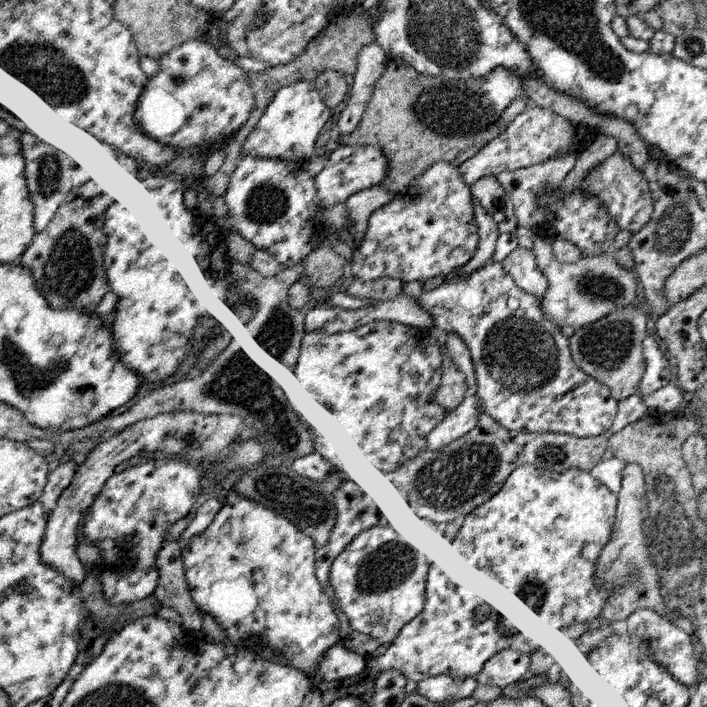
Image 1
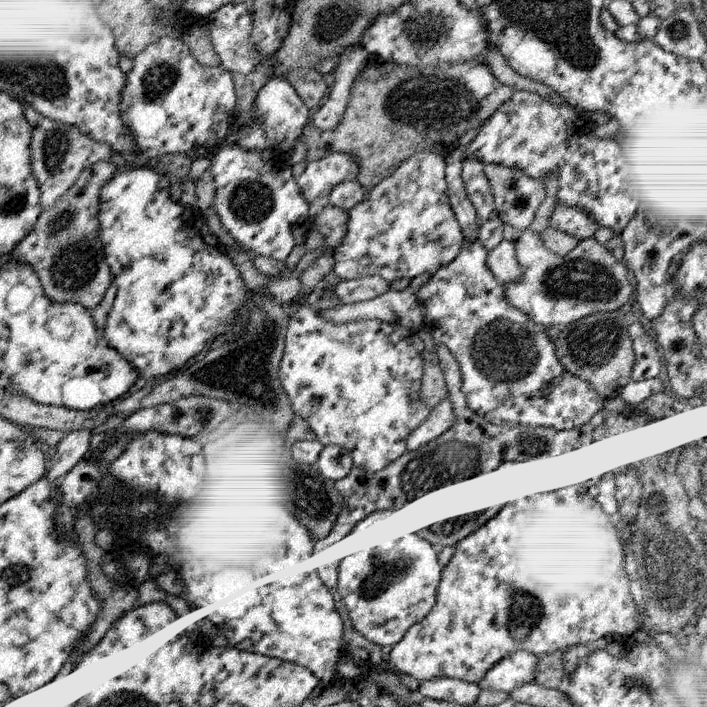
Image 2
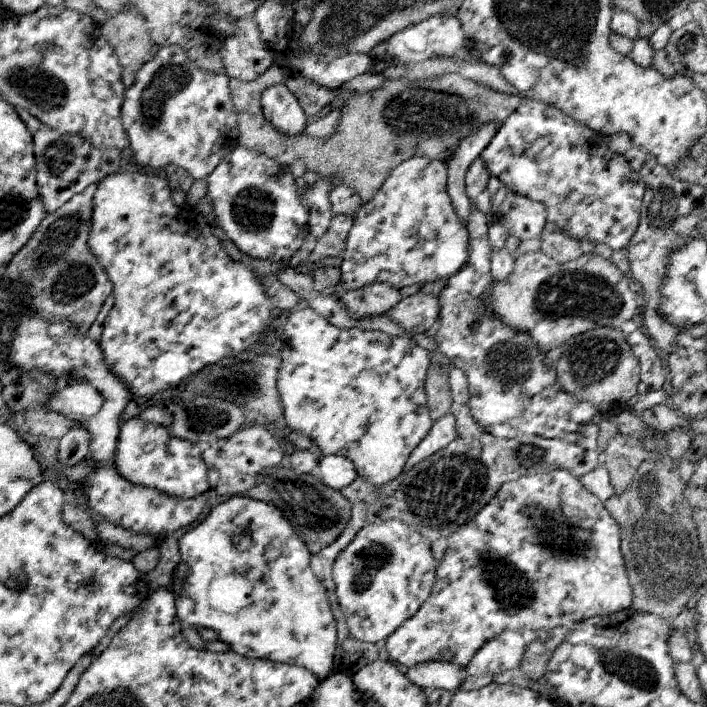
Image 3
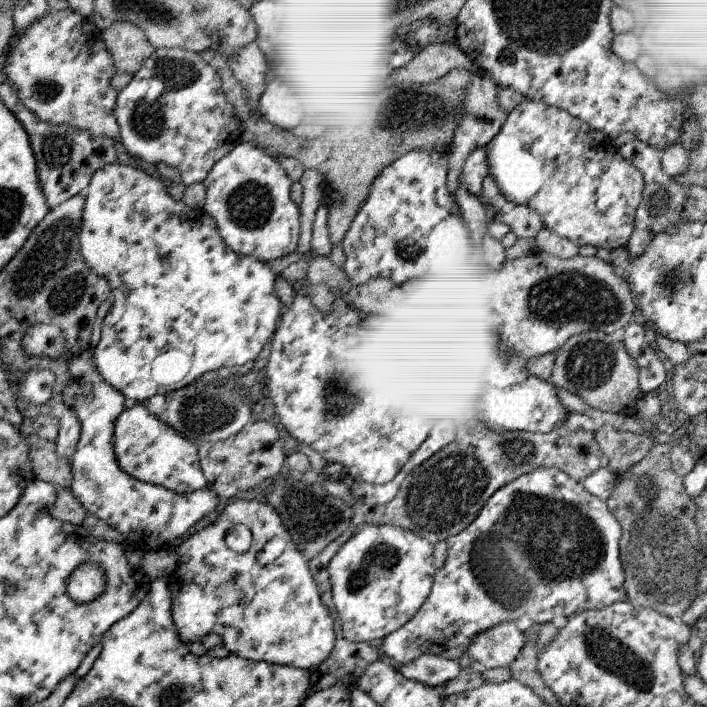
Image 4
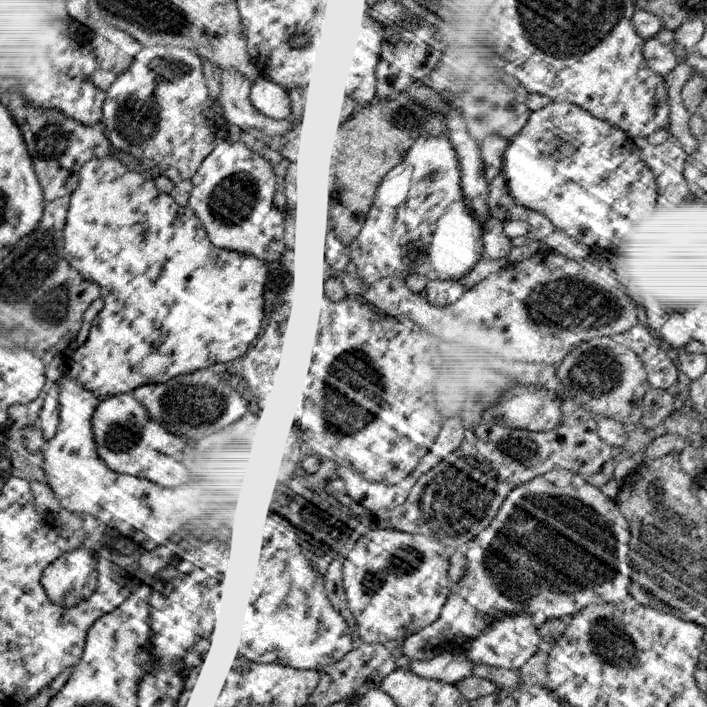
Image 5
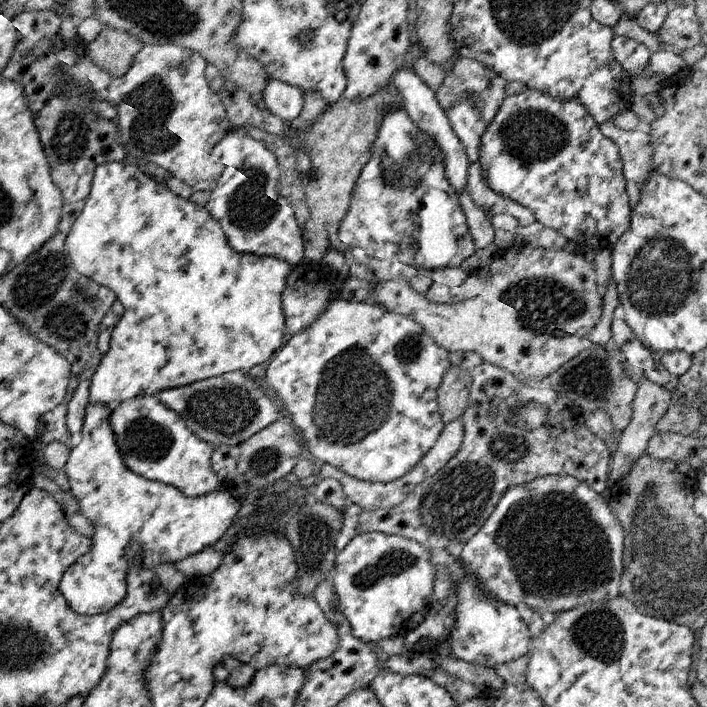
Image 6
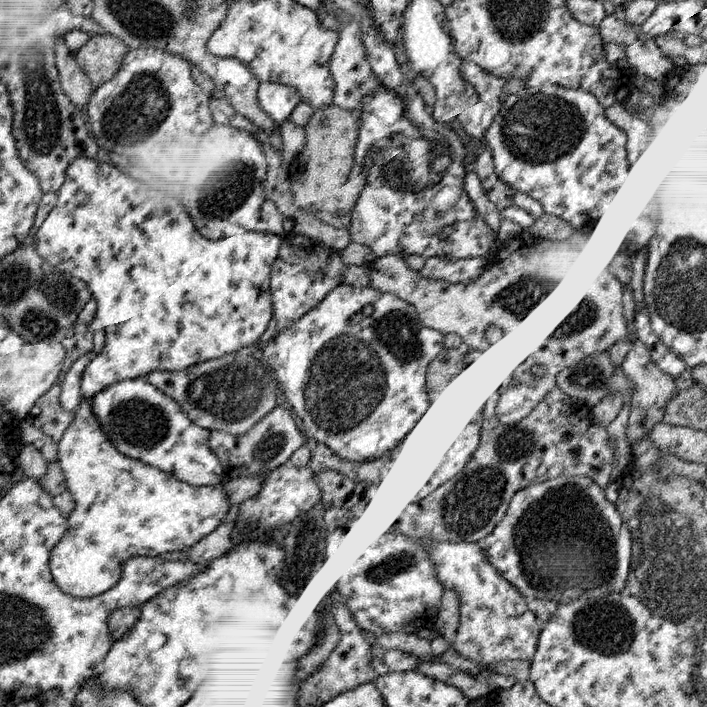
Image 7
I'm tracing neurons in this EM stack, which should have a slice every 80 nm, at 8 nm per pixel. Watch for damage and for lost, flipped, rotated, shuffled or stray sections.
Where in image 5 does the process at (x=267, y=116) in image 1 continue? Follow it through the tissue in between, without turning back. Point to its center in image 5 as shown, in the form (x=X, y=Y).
(x=271, y=100)

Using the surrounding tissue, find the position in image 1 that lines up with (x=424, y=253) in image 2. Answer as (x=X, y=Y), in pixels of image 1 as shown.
(x=442, y=252)

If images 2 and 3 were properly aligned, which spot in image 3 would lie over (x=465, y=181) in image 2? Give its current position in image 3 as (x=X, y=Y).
(x=471, y=194)

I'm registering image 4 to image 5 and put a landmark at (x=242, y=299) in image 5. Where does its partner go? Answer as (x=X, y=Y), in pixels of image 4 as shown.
(x=256, y=302)

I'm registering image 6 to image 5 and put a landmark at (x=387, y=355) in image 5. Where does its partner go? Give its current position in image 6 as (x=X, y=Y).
(x=388, y=358)

